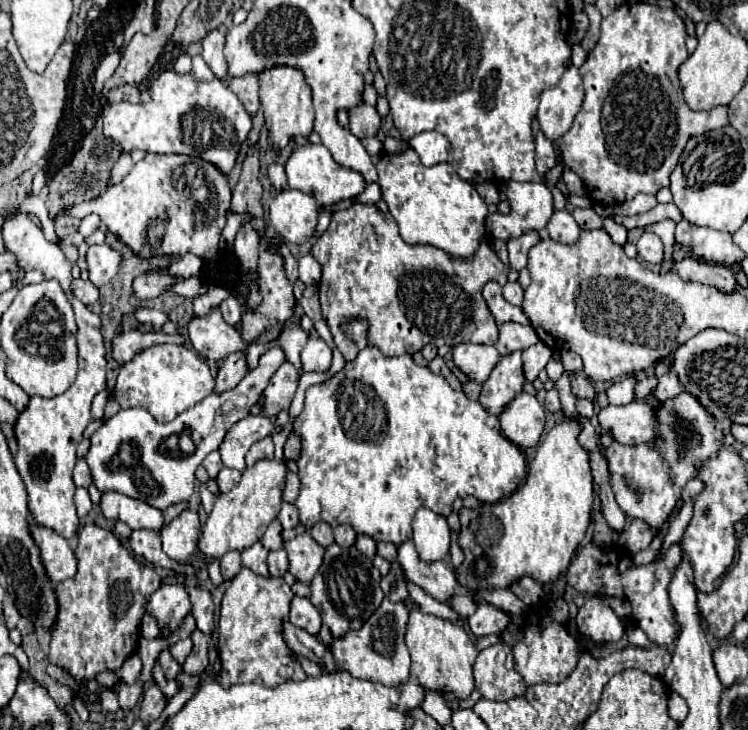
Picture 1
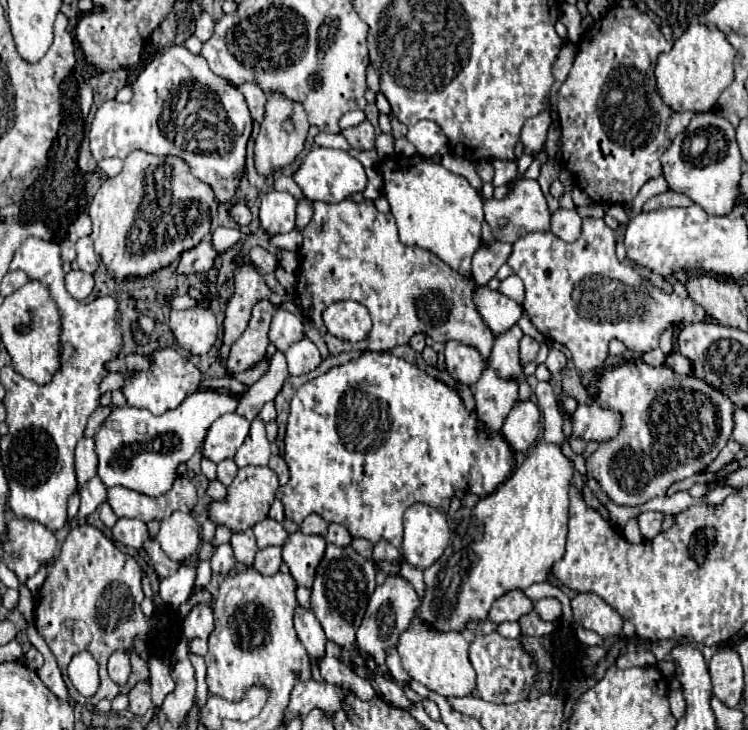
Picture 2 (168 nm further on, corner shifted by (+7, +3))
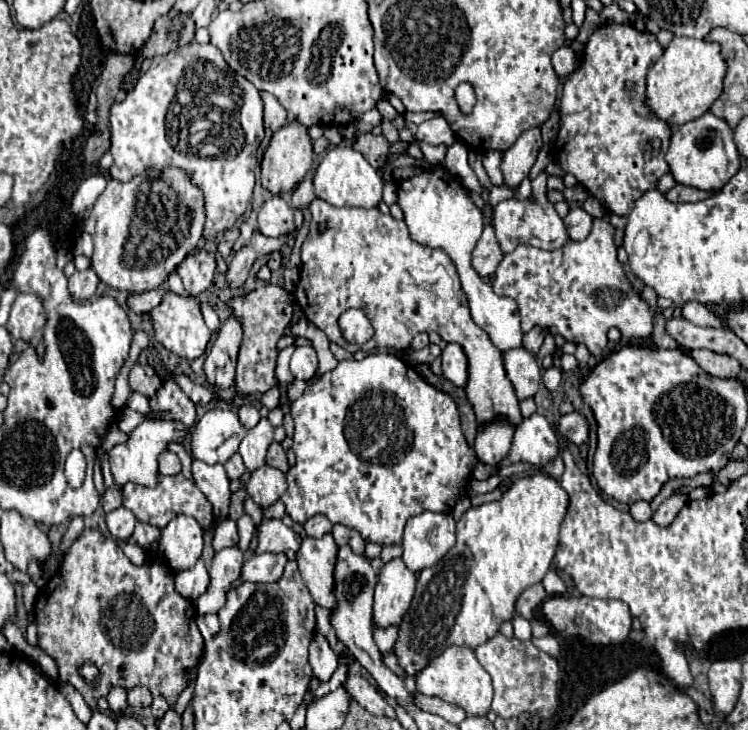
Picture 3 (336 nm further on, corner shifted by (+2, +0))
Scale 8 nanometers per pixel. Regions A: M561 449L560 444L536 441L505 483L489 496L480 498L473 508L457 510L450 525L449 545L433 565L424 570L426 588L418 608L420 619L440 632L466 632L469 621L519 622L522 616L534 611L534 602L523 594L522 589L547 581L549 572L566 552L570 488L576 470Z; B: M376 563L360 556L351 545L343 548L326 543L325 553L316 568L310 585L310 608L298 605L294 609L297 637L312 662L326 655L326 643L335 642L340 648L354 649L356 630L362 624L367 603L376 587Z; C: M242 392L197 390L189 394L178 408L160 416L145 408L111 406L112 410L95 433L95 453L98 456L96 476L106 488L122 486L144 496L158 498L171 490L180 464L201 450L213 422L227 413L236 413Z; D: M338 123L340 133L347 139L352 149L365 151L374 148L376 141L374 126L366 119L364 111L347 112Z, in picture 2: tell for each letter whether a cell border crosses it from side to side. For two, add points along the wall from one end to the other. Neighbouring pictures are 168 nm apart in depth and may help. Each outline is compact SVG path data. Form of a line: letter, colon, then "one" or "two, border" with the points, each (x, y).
A: two, border (521, 589), (510, 589), (498, 597), (490, 605), (485, 616), (486, 618)
B: two, border (310, 608), (320, 624), (324, 636), (328, 640)
C: one
D: two, border (365, 119), (356, 125), (340, 131)

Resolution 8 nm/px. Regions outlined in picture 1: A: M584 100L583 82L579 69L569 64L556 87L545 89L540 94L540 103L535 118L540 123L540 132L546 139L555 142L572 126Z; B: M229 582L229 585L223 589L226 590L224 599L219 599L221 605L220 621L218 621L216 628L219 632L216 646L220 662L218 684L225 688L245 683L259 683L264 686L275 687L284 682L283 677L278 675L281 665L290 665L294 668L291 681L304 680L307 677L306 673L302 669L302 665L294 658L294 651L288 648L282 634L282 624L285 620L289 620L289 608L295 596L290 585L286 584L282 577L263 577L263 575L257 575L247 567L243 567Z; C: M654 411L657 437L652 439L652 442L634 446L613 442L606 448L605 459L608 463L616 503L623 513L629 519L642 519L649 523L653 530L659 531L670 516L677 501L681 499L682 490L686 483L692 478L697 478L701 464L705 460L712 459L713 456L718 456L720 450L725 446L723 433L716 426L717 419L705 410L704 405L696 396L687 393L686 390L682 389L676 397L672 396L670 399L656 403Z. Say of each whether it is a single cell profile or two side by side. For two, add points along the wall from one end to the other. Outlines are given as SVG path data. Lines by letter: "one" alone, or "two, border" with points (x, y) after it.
A: one
B: one
C: one

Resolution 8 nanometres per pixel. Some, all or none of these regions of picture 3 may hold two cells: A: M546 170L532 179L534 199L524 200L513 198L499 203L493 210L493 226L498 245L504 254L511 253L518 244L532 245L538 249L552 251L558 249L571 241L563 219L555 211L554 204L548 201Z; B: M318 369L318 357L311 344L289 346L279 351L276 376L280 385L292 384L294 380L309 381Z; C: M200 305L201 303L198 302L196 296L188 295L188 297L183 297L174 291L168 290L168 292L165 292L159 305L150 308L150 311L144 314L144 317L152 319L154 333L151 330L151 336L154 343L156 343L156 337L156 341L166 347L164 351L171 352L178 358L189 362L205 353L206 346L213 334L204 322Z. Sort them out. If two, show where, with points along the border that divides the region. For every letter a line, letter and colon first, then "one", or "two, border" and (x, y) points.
A: one
B: two, border (295, 346), (288, 363), (289, 372), (294, 379)
C: one

